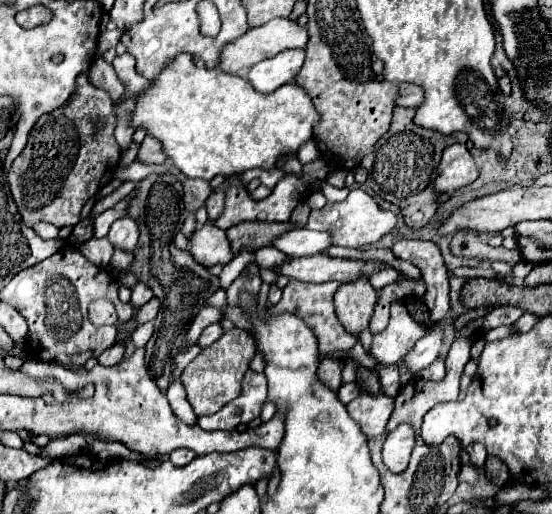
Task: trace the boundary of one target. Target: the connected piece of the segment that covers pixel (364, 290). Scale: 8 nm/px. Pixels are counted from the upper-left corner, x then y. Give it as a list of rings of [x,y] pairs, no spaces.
[[[359,278],[357,282],[351,284],[341,284],[337,294],[335,294],[335,312],[345,330],[349,334],[359,334],[369,328],[369,320],[375,312],[377,304],[377,292],[373,286],[365,280]]]

